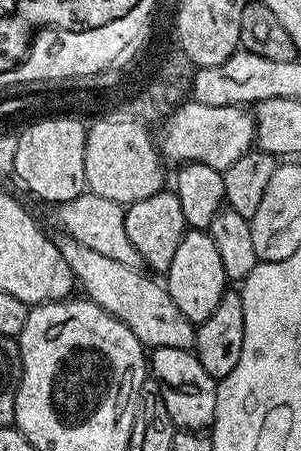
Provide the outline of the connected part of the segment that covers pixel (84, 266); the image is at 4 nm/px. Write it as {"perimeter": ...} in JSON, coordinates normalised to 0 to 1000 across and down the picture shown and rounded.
{"perimeter":[[[199,523],[183,530],[183,539],[206,559],[206,576],[233,585],[249,632],[262,641],[269,634],[279,641],[269,645],[302,670],[326,674],[326,683],[405,710],[405,718],[419,718],[419,727],[458,745],[482,772],[638,776],[648,769],[651,723],[618,701],[605,701],[542,623],[515,625],[502,605],[432,585],[405,585],[405,576],[365,576],[365,568],[339,568],[312,559],[312,550],[286,550],[286,541],[259,541],[259,532],[243,528]]]}

